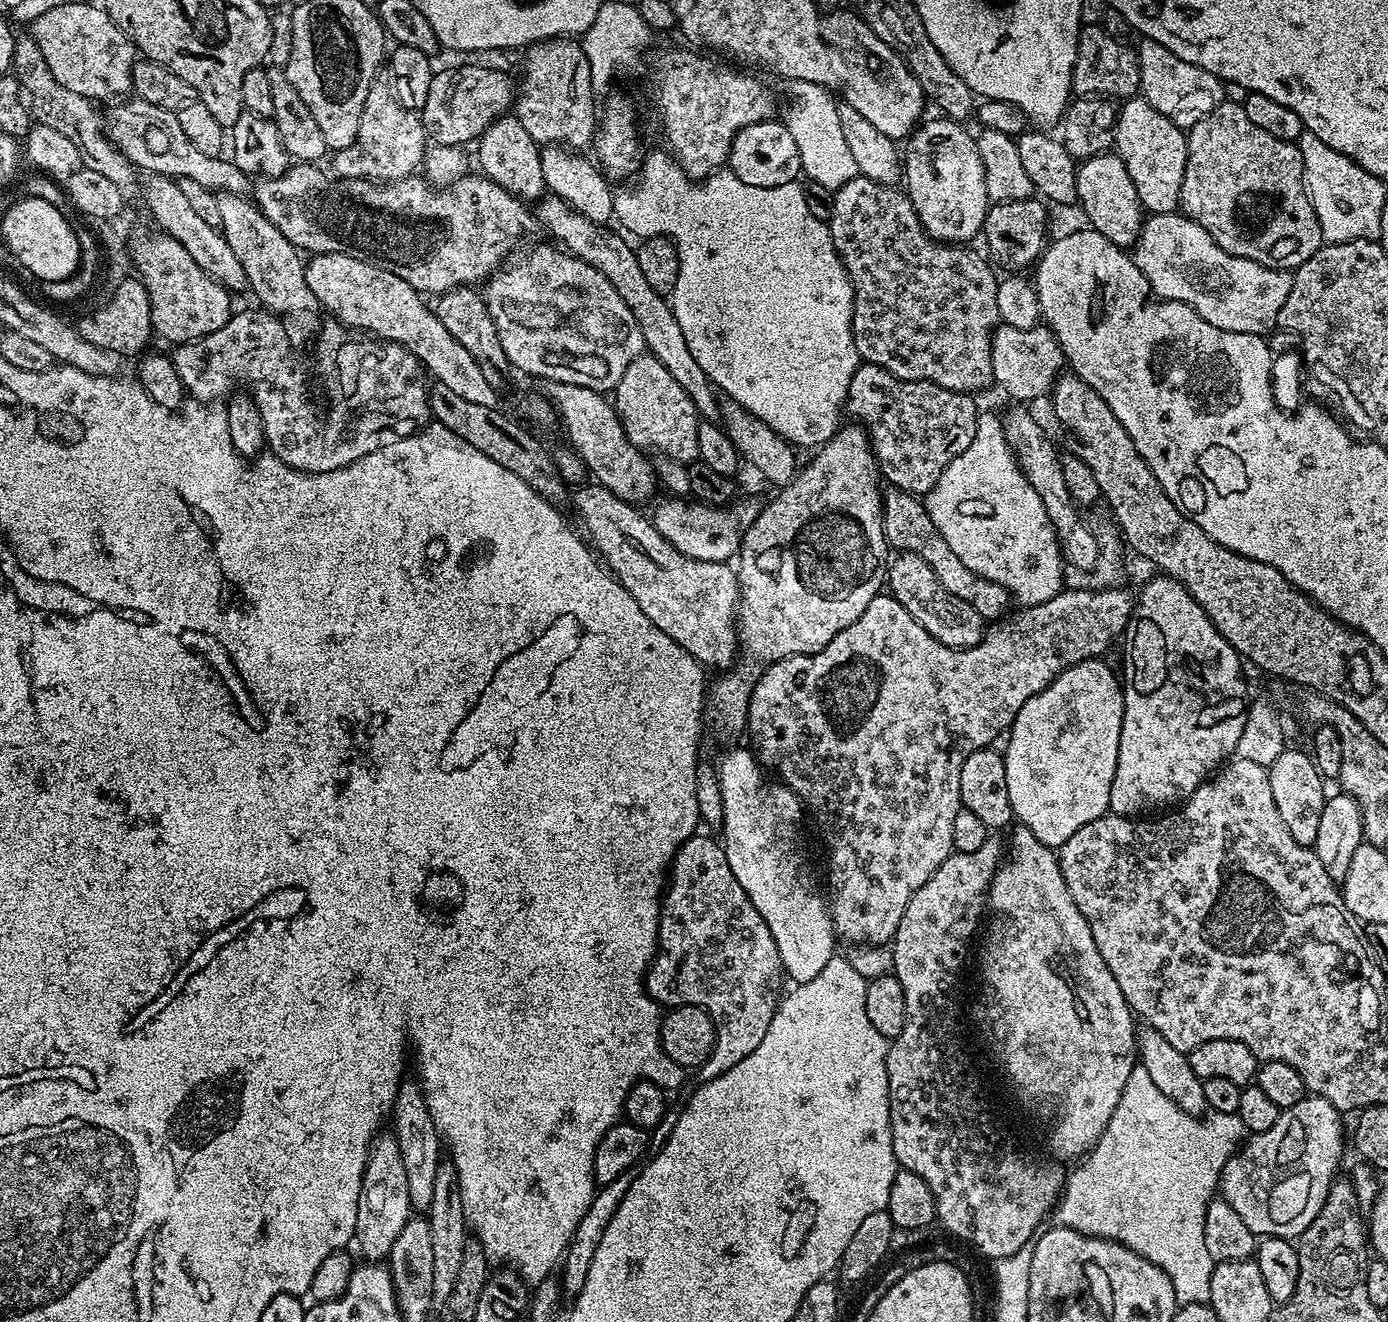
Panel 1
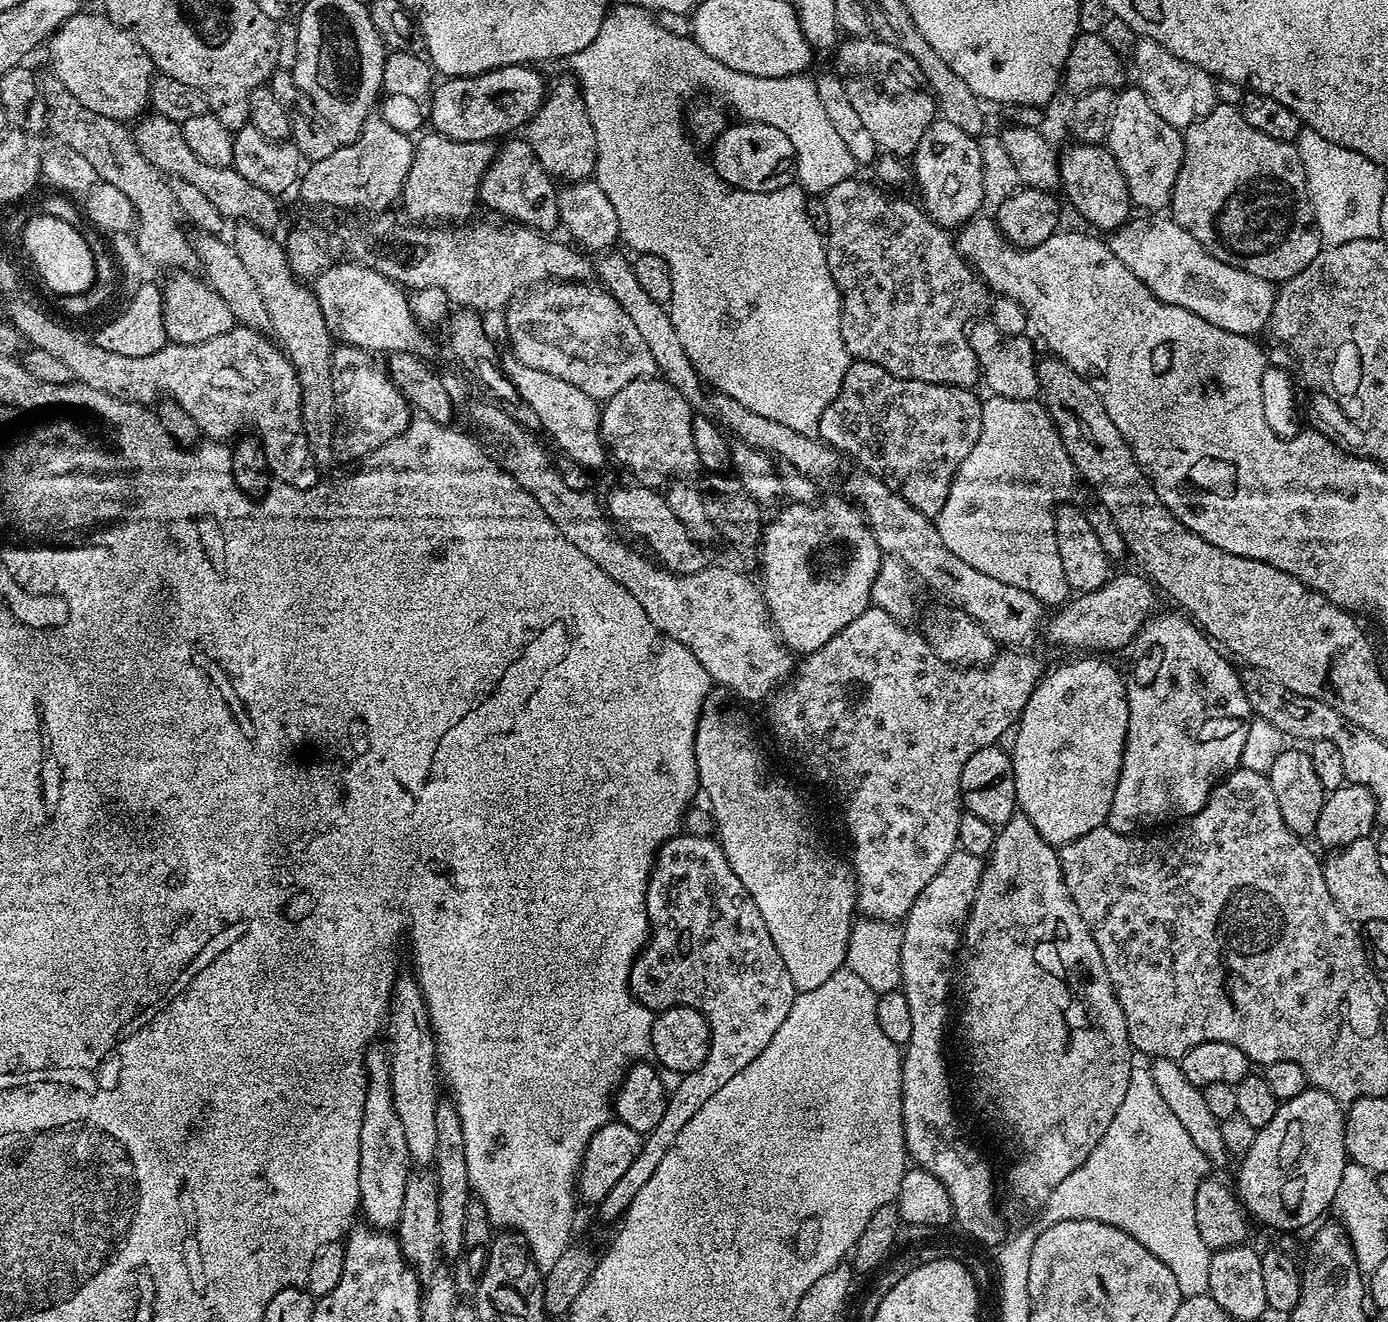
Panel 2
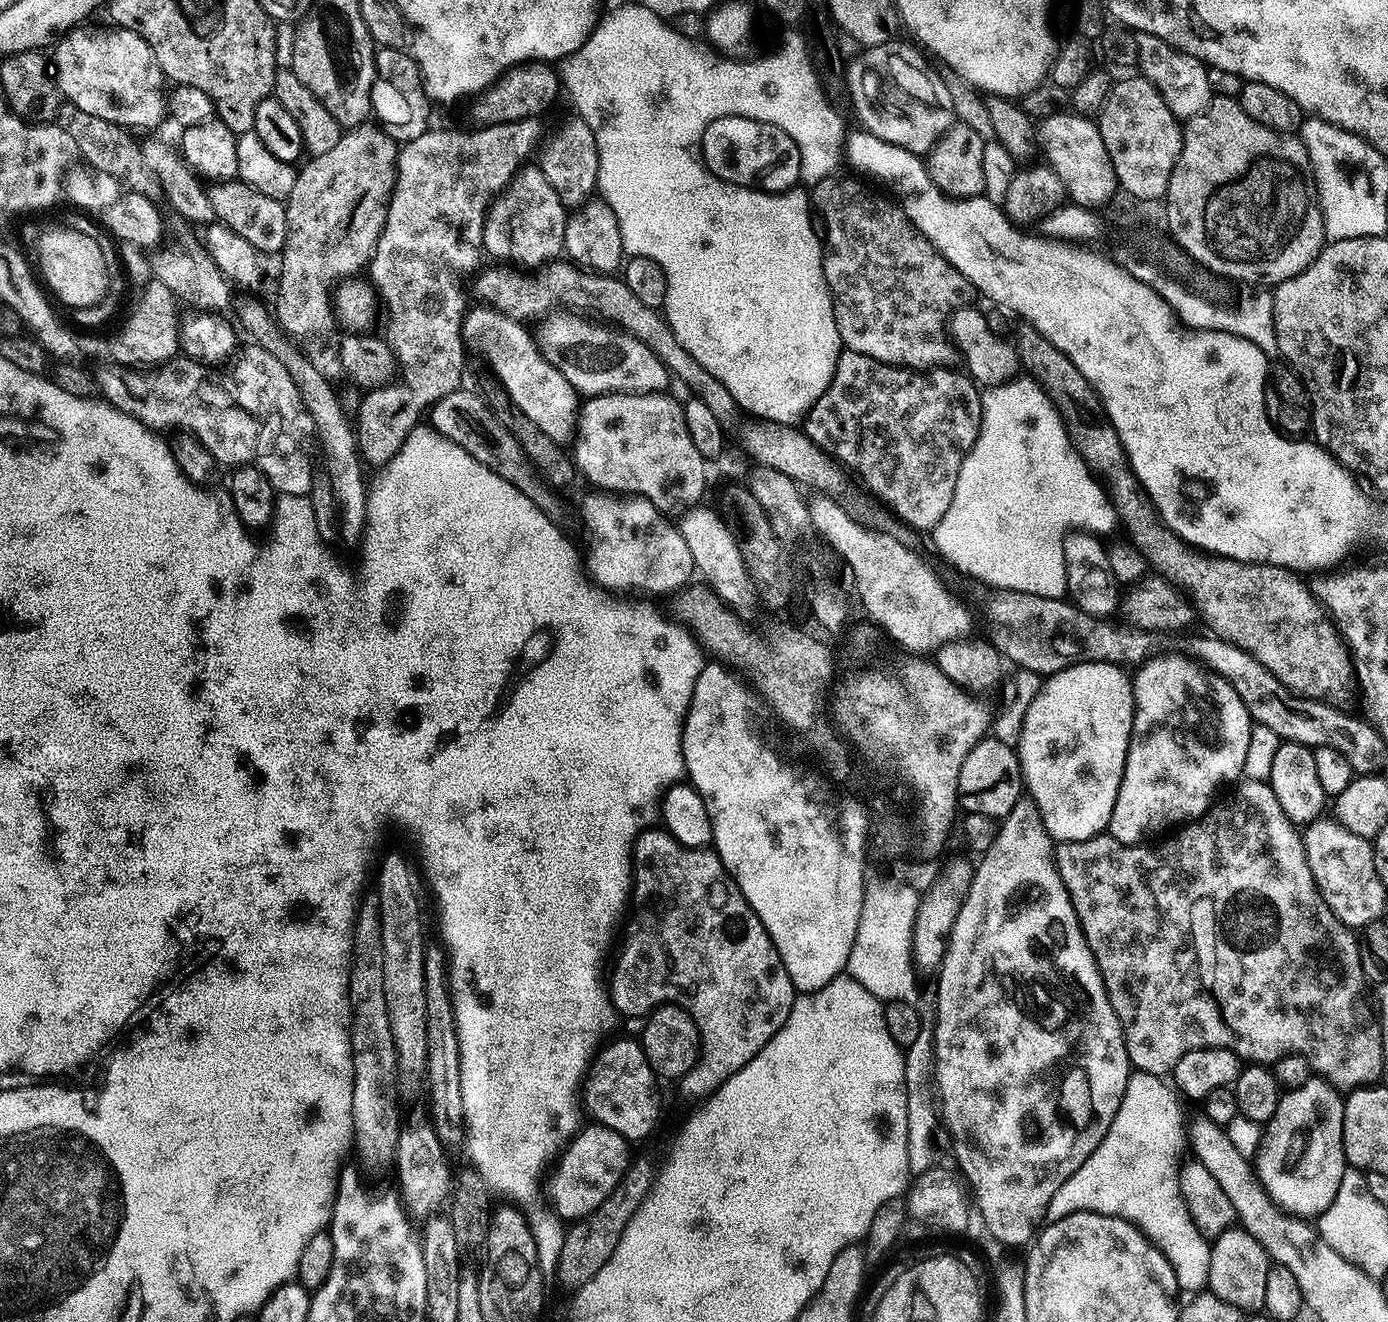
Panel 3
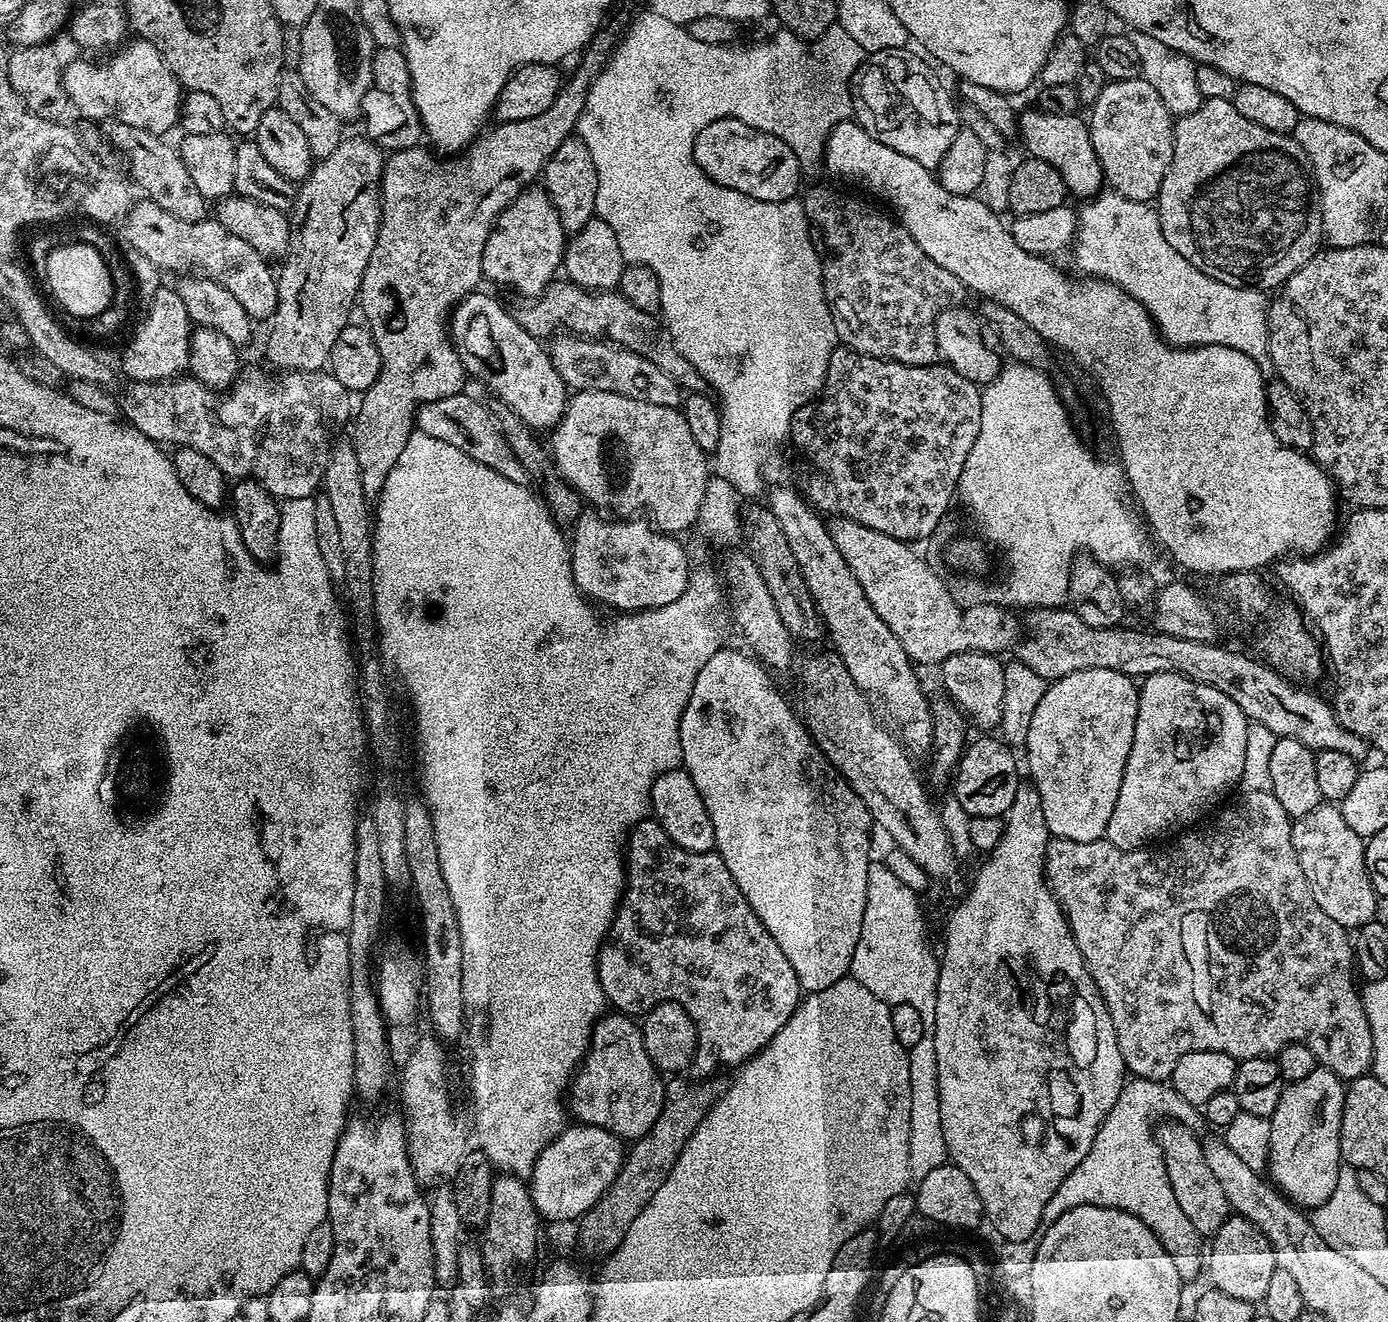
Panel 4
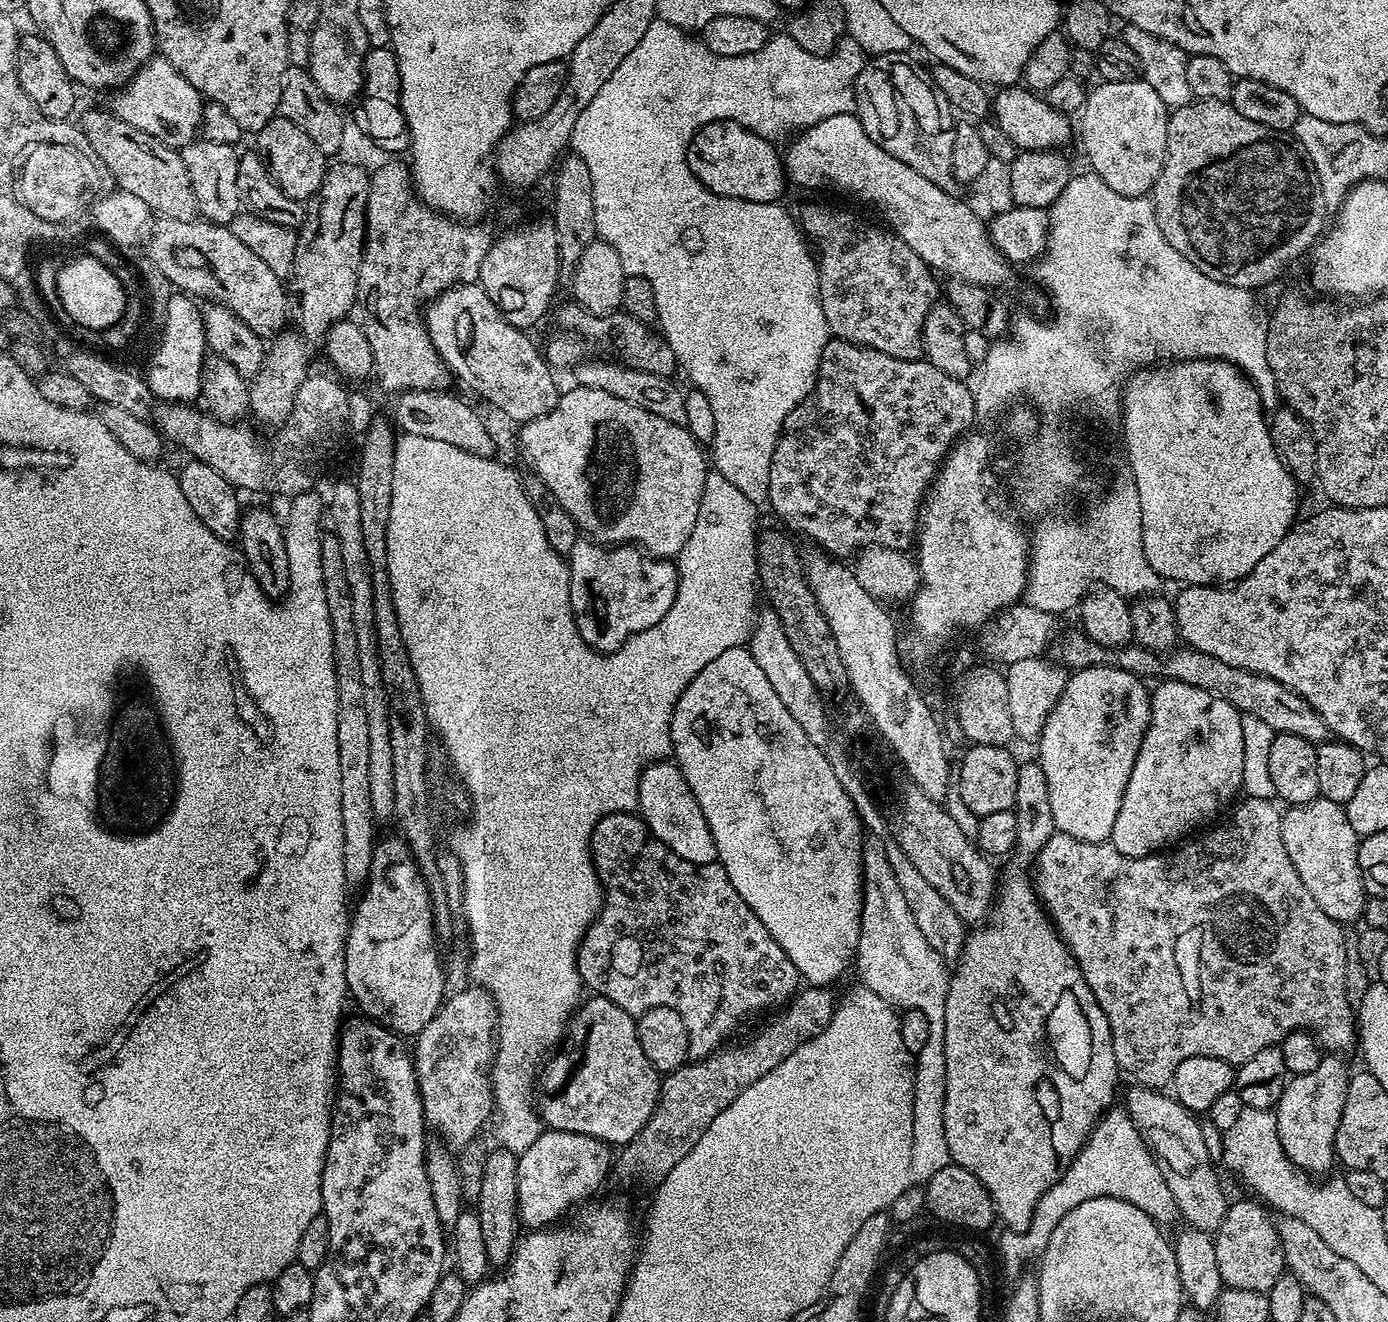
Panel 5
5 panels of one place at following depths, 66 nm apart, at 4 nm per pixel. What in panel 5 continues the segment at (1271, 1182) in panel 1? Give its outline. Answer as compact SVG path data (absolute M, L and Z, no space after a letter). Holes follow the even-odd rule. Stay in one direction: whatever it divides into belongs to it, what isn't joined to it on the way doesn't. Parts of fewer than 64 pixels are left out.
M1336 1054L1321 1055L1317 1068L1310 1074L1292 1076L1282 1090L1282 1098L1274 1109L1278 1122L1278 1138L1286 1158L1305 1174L1333 1171L1336 1160L1336 1135L1342 1118L1342 1106L1346 1106L1346 1090L1350 1068Z

